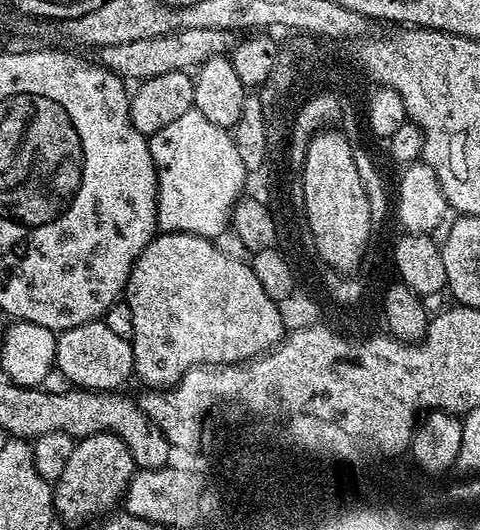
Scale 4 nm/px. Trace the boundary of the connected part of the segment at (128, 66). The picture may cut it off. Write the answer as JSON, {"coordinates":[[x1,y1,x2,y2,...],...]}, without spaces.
{"coordinates":[[185,29,171,35,158,35,141,41,129,41,125,45,109,45,98,48,97,59,104,67,120,75,124,81,142,81,159,77,173,70,198,68,206,59,226,56,237,42,234,31,225,29]]}

